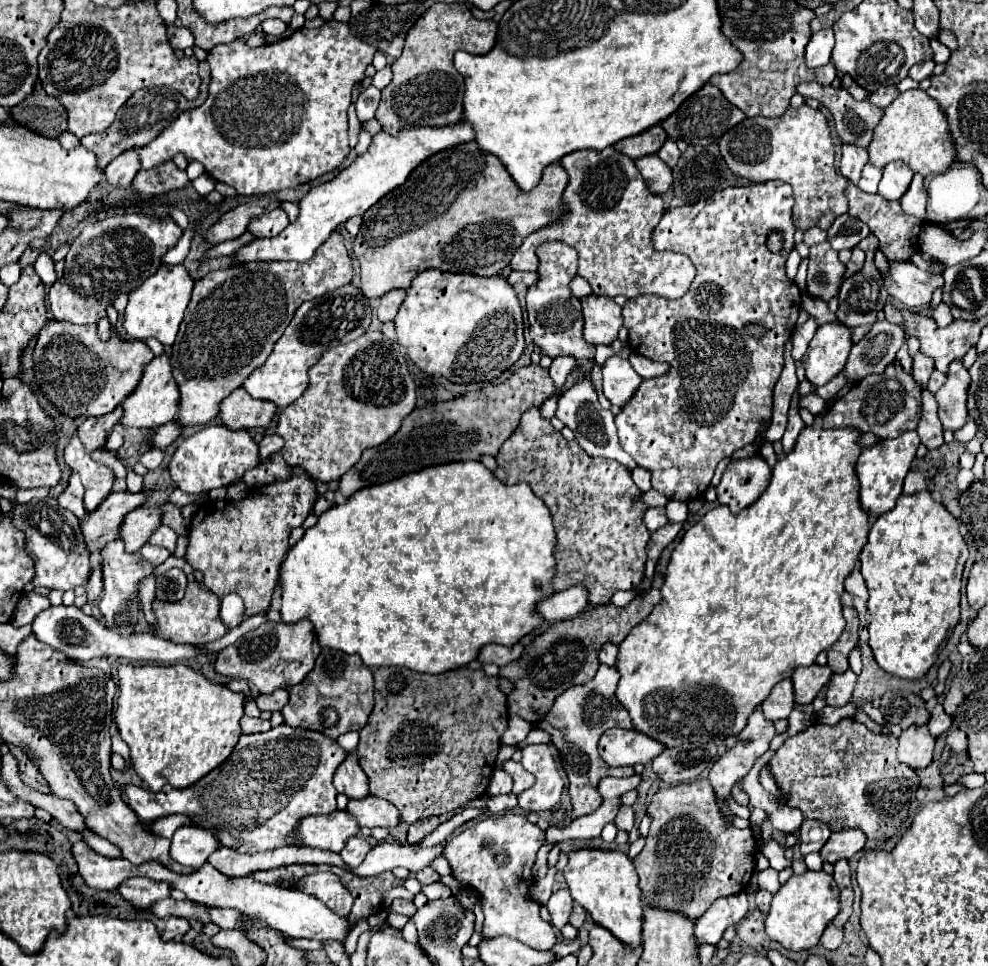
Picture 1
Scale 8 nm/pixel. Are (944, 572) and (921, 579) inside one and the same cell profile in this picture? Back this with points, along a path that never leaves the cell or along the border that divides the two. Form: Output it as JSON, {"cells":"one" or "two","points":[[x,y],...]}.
{"cells":"one","points":[[933,570]]}

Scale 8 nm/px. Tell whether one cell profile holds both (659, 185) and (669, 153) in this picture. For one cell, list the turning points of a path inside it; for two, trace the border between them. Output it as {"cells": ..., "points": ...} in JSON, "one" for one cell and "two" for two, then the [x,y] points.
{"cells":"two","points":[[657,154],[672,169]]}

